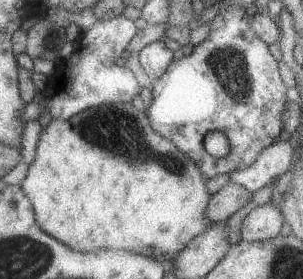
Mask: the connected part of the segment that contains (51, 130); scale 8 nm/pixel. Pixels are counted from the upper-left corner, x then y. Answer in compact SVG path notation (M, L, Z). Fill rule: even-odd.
M113 103L104 104L83 111L72 119L54 118L49 126L42 129L41 139L38 142L35 160L30 165L28 176L22 183L28 197L35 203L35 210L39 217L40 225L66 245L79 252L95 252L103 249L126 250L138 252L144 255L152 255L161 262L169 263L179 256L195 237L207 232L215 222L207 218L207 211L213 195L210 195L207 179L203 169L184 150L180 149L176 142L160 135L152 125L151 116L148 111L140 111L133 104Z

